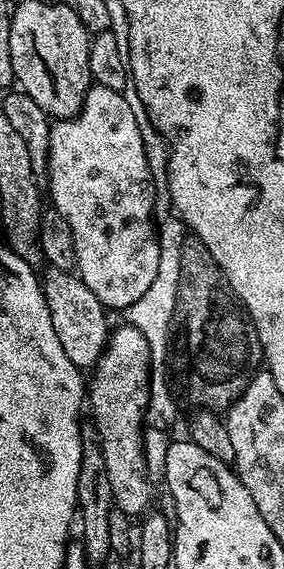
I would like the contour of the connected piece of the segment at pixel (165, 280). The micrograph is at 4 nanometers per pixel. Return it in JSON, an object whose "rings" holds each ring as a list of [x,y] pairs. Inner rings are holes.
{"rings":[[[159,213],[155,216],[155,238],[161,247],[159,253],[159,273],[155,273],[155,281],[151,281],[151,289],[135,301],[135,305],[127,308],[129,315],[128,322],[132,326],[138,327],[147,339],[149,346],[149,362],[151,364],[151,374],[149,377],[149,400],[145,410],[145,423],[150,428],[168,432],[169,426],[177,419],[177,399],[173,396],[173,391],[169,388],[169,383],[165,380],[167,375],[167,348],[171,343],[171,324],[173,322],[173,310],[177,304],[177,290],[179,289],[179,257],[181,256],[181,246],[187,238],[187,228],[180,219],[175,221],[169,219],[167,213]]]}

